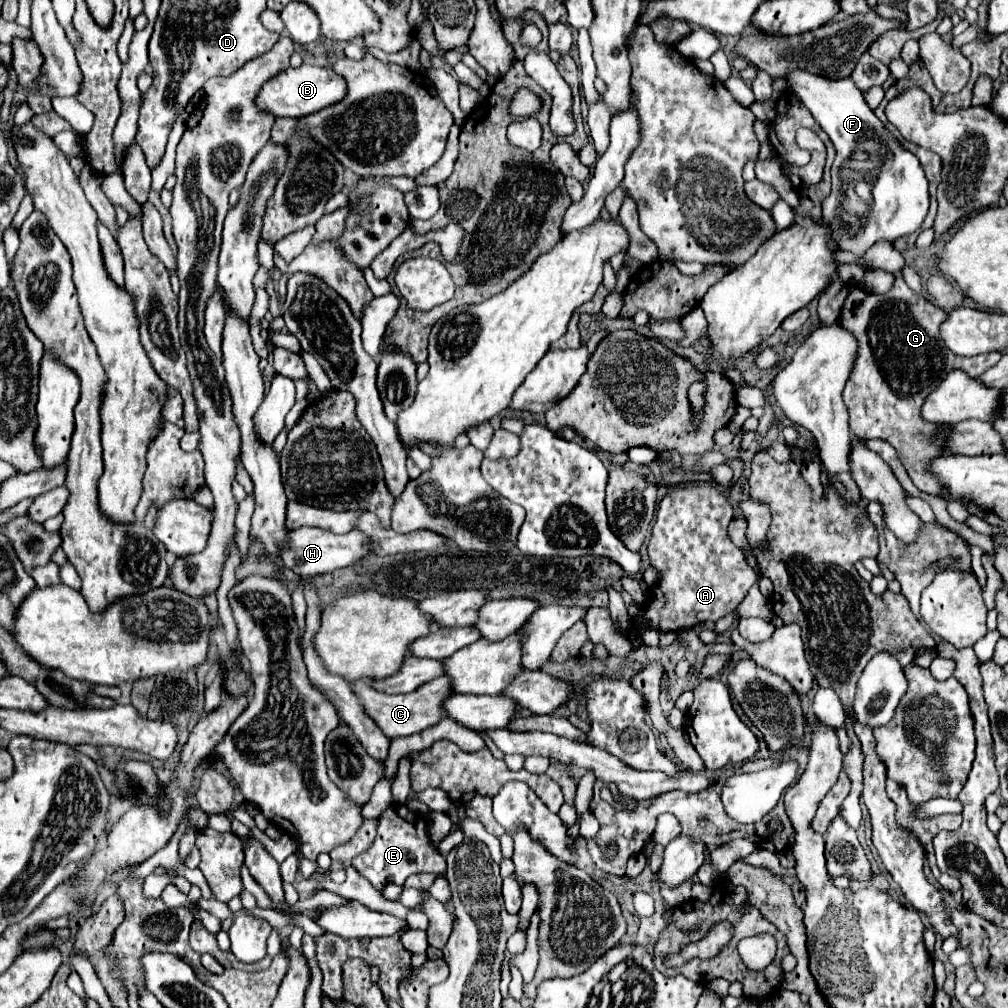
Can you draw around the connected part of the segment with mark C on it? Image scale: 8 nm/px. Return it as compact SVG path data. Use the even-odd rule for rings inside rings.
M439 676L423 686L419 686L415 692L409 694L383 694L371 688L367 680L357 680L353 686L353 692L359 696L365 712L379 724L385 736L397 738L397 736L411 736L415 732L423 732L431 726L435 726L439 720L447 716L445 712L445 700L453 694L451 692L451 678Z

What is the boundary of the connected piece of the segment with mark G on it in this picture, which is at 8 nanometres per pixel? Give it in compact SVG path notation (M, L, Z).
M897 278L893 288L887 294L867 294L861 288L851 286L851 296L847 296L843 310L841 310L841 326L847 328L849 332L853 332L853 336L857 336L859 342L859 354L857 354L857 362L853 366L853 372L847 380L847 386L843 390L843 400L849 408L849 426L851 432L863 440L869 438L881 438L885 442L889 442L895 450L899 460L903 462L909 478L913 480L913 484L933 496L941 496L945 500L951 498L949 490L939 482L939 478L931 472L931 462L935 456L943 454L935 444L935 440L943 434L941 424L931 424L925 422L921 418L921 406L927 398L927 384L939 384L943 380L943 376L947 376L947 372L955 370L955 368L971 368L973 376L981 376L985 370L989 370L991 366L995 366L1001 358L999 352L989 352L989 354L979 354L979 356L955 356L941 340L939 334L939 326L943 324L943 320L947 320L947 312L935 304L931 304L929 300L925 300L923 296L915 294L903 278Z

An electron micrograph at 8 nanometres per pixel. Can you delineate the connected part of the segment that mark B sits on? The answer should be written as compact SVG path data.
M307 66L301 68L289 68L287 72L281 72L279 76L267 80L267 84L259 92L259 108L275 114L275 116L291 116L301 118L313 112L319 112L327 106L333 106L341 102L347 96L347 80L333 72L331 68L321 66Z

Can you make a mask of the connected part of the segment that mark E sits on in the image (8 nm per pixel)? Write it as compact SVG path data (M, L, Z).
M393 804L389 806L381 816L379 816L379 828L377 828L377 838L373 846L351 860L351 864L375 886L383 888L387 882L403 886L407 876L415 872L433 872L433 874L443 874L445 872L445 858L435 850L435 844L431 842L429 836L429 824L425 818L411 814L405 806Z

